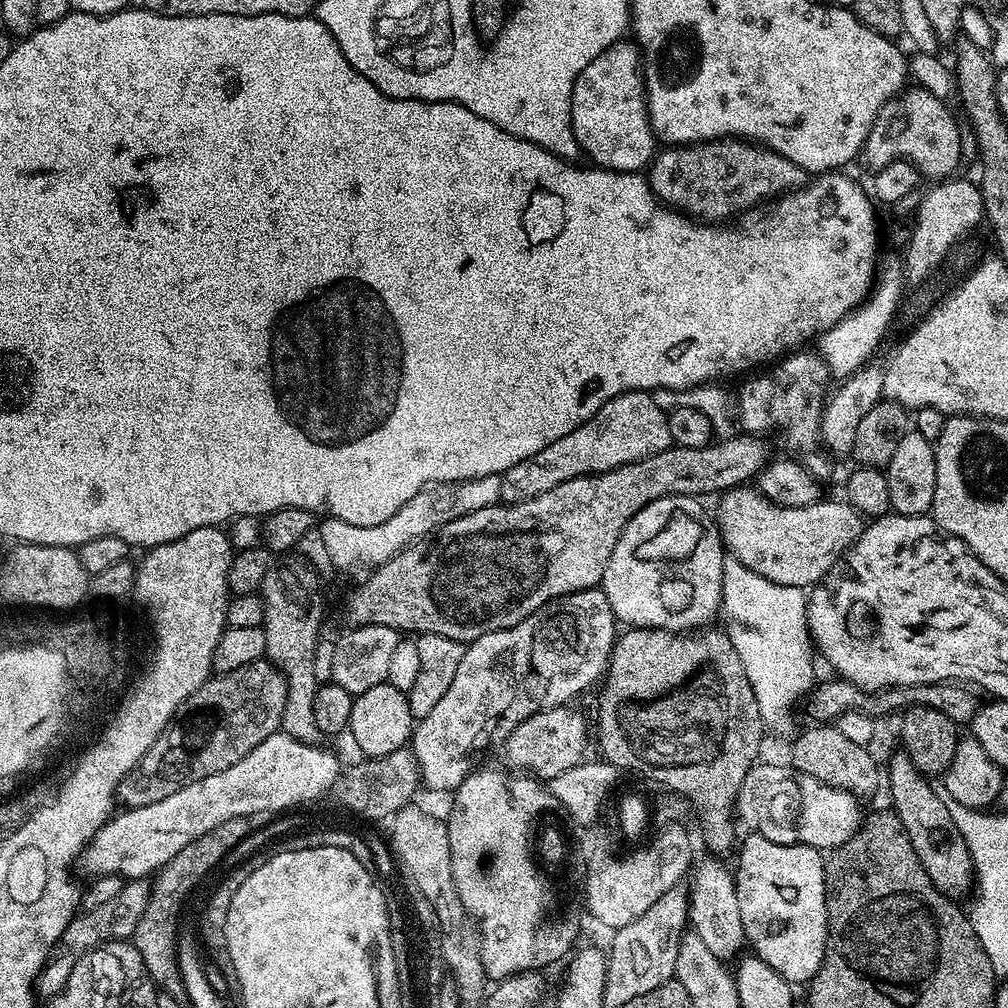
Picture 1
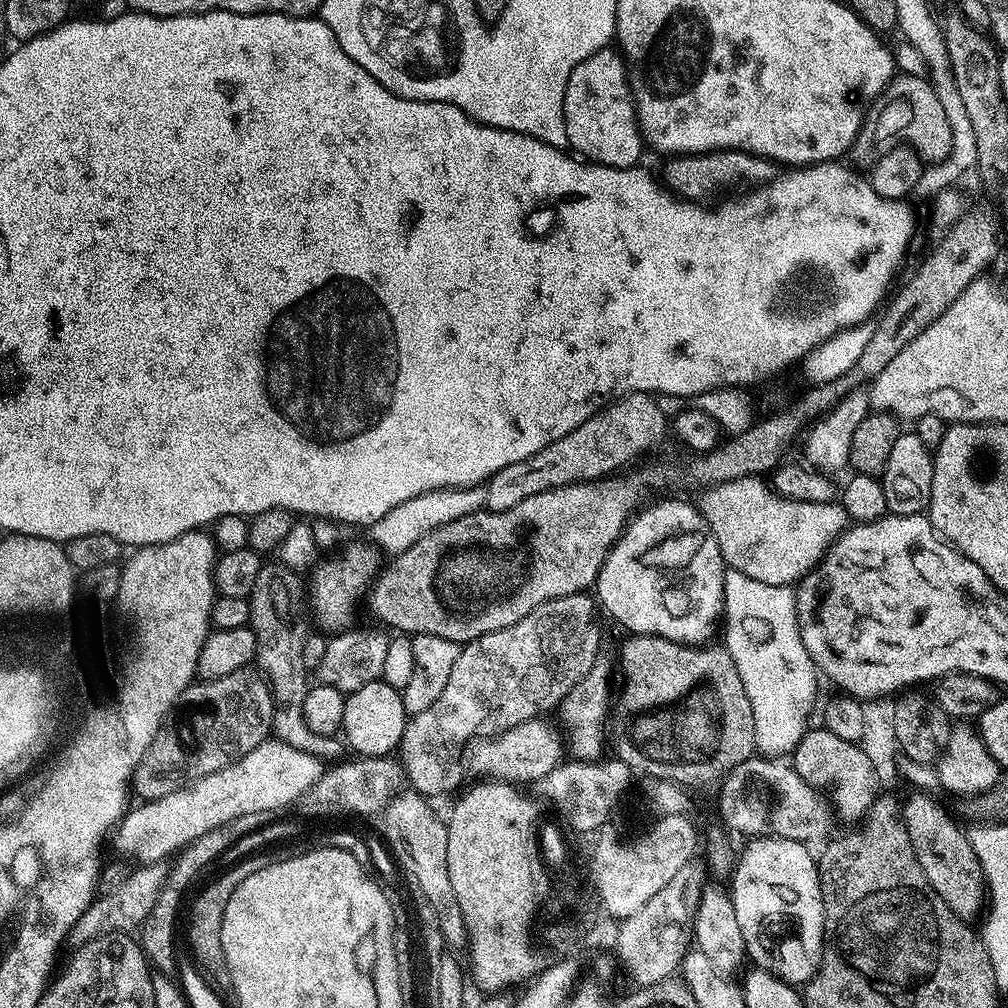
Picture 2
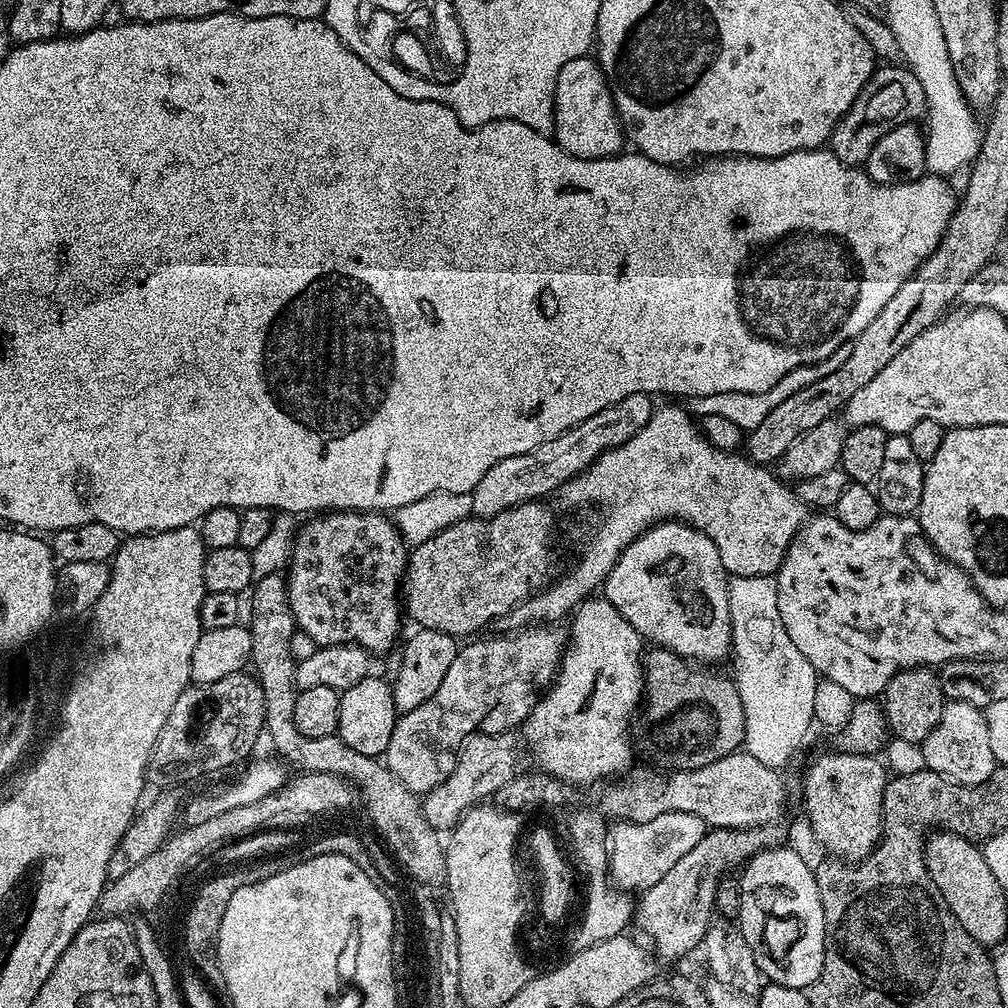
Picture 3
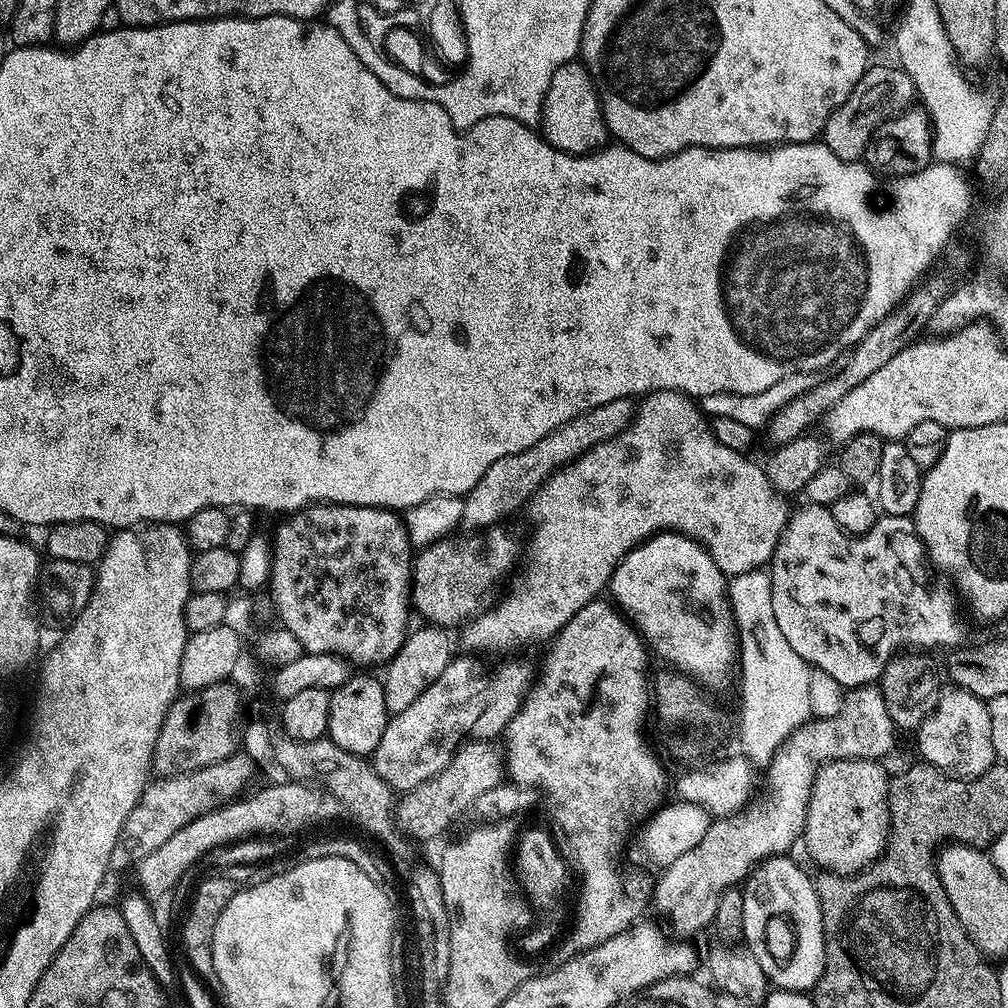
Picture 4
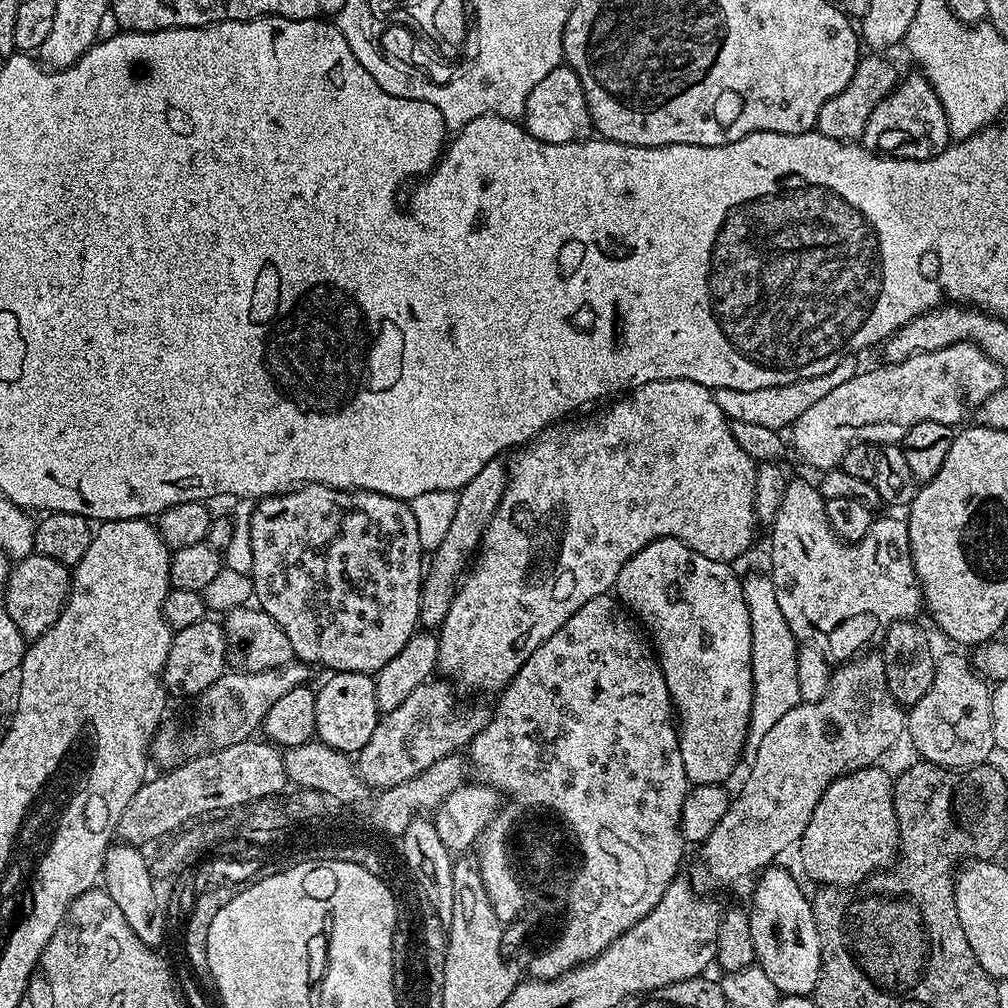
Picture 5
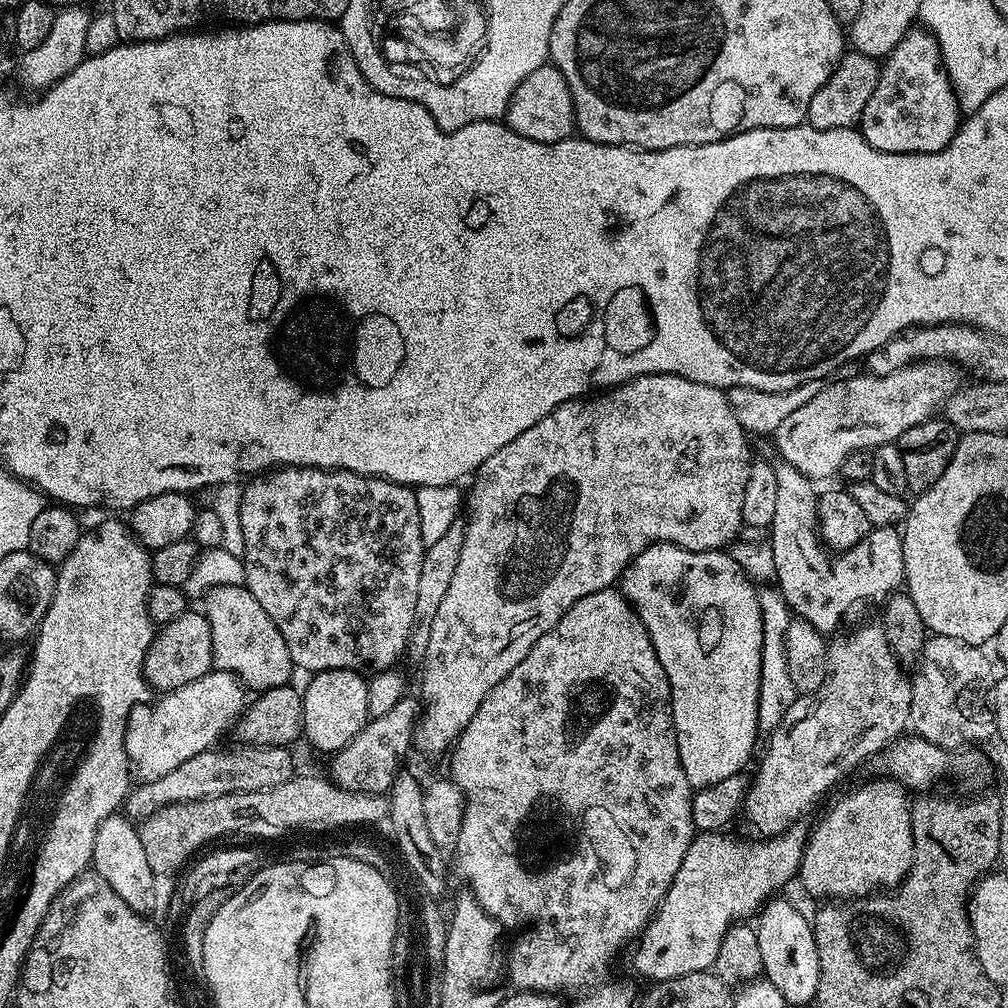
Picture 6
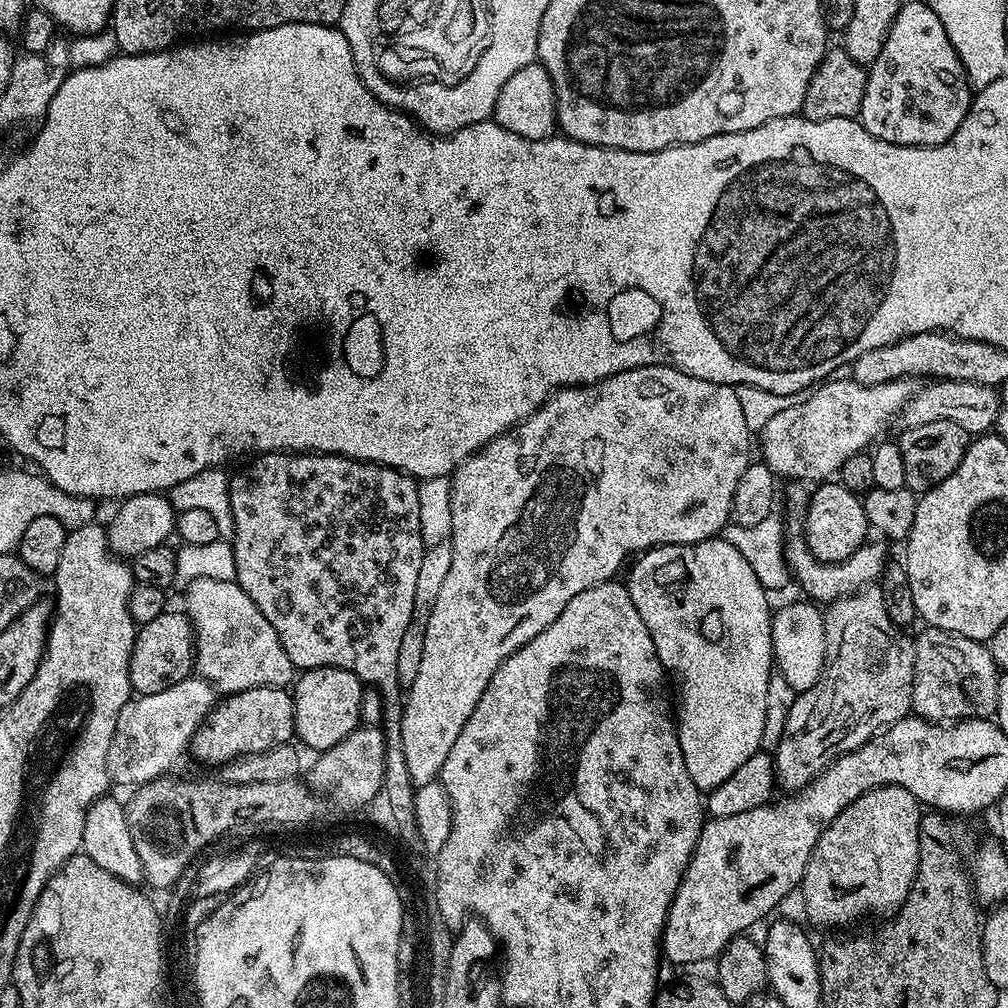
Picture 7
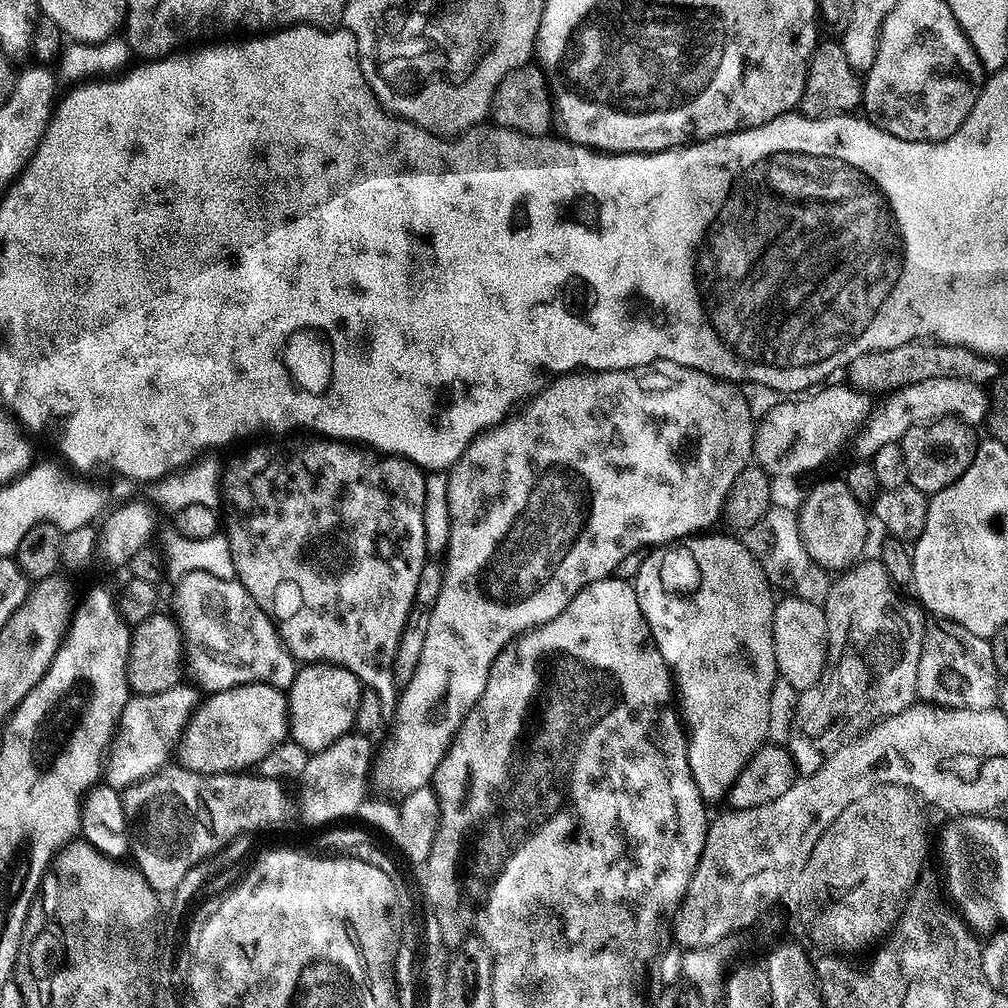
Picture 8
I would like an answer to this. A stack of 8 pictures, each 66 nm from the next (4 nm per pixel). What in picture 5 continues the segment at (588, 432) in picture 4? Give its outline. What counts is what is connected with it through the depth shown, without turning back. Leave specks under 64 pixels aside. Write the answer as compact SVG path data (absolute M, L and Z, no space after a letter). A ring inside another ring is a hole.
M497 458L486 466L482 466L482 470L478 470L478 474L474 474L474 478L470 478L467 486L459 489L458 507L456 507L454 518L450 522L450 531L446 533L446 538L442 538L441 544L430 553L424 578L420 581L419 627L421 629L439 629L440 624L446 618L446 610L450 608L450 602L480 545L480 539L484 536L484 530L490 522L494 510L498 510L498 502L507 485L508 473L505 461Z

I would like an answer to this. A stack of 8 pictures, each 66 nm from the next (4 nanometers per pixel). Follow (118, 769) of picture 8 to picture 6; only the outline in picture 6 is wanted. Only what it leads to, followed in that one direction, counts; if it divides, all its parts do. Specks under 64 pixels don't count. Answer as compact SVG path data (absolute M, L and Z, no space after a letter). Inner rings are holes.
M213 670L198 682L186 682L178 690L163 693L160 701L137 704L124 731L124 749L137 781L160 779L175 770L186 759L215 749L220 735L237 727L246 707L246 688L234 673Z

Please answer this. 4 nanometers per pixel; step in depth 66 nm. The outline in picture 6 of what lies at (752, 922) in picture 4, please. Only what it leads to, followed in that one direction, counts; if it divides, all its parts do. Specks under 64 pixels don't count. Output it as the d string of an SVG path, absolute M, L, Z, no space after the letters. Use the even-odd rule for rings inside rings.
M769 899L754 924L758 945L761 947L763 975L770 982L774 982L774 986L778 986L778 994L782 994L782 998L790 1006L796 1006L796 1004L811 1005L816 998L818 970L820 969L818 966L818 950L814 942L812 926L807 915L804 917L790 901L780 899Z

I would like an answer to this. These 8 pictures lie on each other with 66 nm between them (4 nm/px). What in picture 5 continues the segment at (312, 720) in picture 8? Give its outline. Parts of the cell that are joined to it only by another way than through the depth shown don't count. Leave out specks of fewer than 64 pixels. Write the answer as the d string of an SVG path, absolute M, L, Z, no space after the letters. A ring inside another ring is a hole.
M332 672L321 688L315 689L314 718L316 719L315 739L345 754L355 754L370 742L370 734L378 726L382 713L378 710L378 698L374 698L375 679L366 672Z

